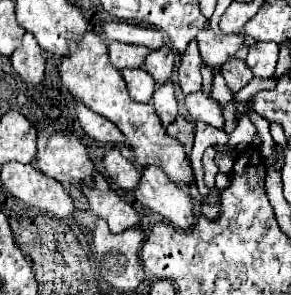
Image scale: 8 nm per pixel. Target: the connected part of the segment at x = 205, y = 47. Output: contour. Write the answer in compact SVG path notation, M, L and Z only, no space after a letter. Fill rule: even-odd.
M211 24L203 26L197 34L201 58L211 72L219 72L221 64L235 58L235 52L243 46L243 34L215 34Z

